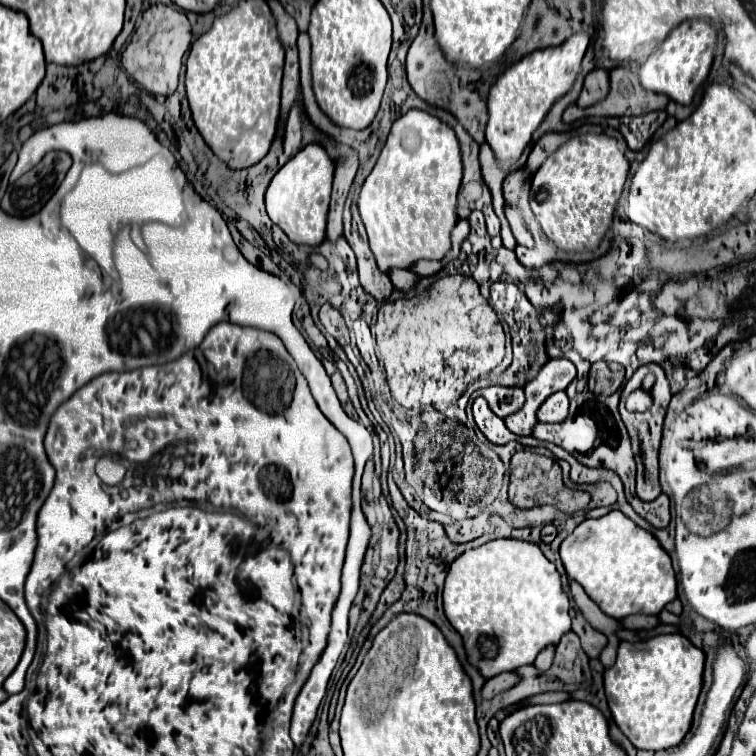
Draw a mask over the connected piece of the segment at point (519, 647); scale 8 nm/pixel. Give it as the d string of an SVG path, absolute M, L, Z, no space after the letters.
M493 540L479 548L463 552L449 570L443 590L443 608L451 626L463 638L467 660L479 670L483 678L493 678L501 672L517 670L533 664L535 656L549 644L557 644L565 632L571 630L569 598L563 592L561 576L553 562L549 562L537 544L523 540Z

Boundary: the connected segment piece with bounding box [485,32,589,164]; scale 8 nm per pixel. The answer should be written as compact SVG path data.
M573 34L557 48L535 50L521 60L515 60L497 76L487 96L489 120L485 128L485 140L493 148L499 162L513 164L515 160L519 160L549 108L571 90L587 46L589 34Z

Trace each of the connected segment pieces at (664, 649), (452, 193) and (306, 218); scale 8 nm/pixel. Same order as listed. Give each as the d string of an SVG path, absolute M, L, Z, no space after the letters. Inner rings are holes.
M661 634L647 642L635 642L635 644L621 642L619 644L615 664L607 668L603 674L605 694L607 694L607 704L609 704L615 724L637 750L651 750L651 752L667 750L671 746L677 746L683 740L683 736L691 728L693 710L701 692L703 662L705 662L703 650L695 648L681 634Z
M409 110L393 122L389 138L383 146L383 152L367 176L363 190L359 194L359 212L367 228L369 246L375 254L377 266L381 272L393 268L411 268L417 260L443 260L451 248L451 230L457 224L457 194L461 186L463 164L461 150L455 138L455 132L443 124L437 116L431 116L423 110Z
M307 144L269 182L265 194L267 214L289 236L291 242L319 246L325 240L325 222L329 212L333 172L335 164L325 152L325 148L319 144Z

